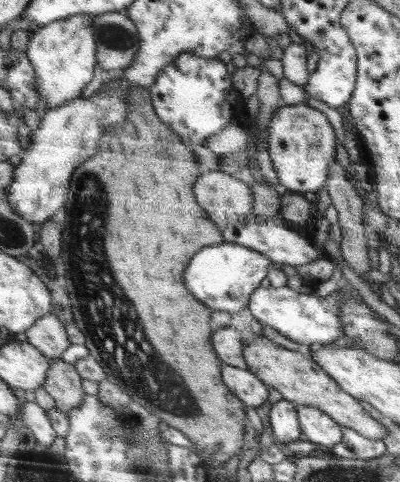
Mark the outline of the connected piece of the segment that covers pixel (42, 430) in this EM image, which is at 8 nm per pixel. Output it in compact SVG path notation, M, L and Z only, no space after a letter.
M37 400L26 401L24 407L17 413L16 420L26 425L30 432L40 439L40 443L50 447L58 439L58 431L54 429L47 409L44 409Z

